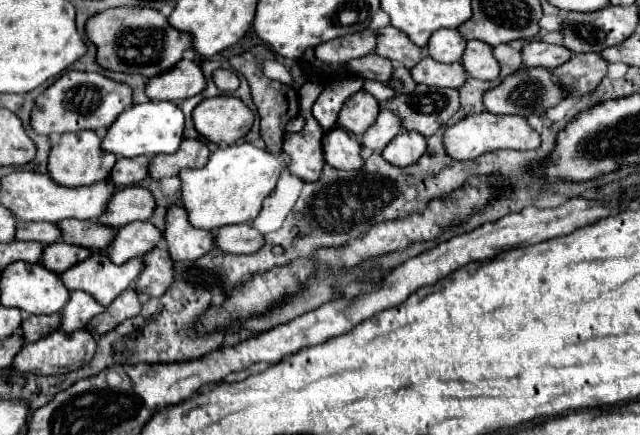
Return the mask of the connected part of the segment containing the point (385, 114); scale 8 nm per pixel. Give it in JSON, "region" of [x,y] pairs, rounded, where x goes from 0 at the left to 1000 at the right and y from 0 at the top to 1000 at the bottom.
{"region":[[[606,248],[594,253],[591,276],[575,294],[575,303],[563,317],[569,340],[584,340],[584,345],[600,345],[603,331],[628,299],[628,271],[619,271]]]}

